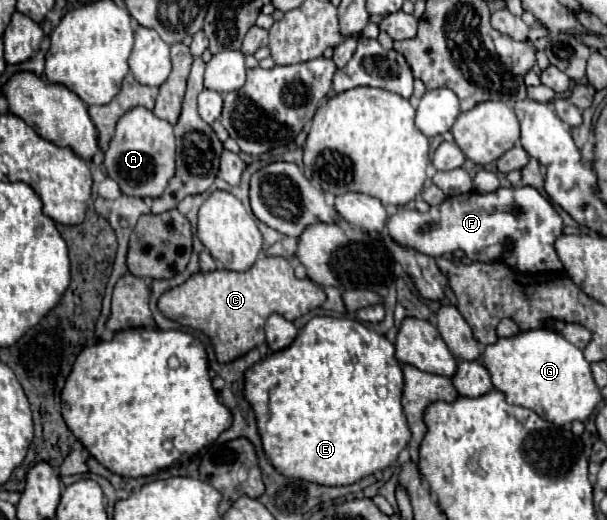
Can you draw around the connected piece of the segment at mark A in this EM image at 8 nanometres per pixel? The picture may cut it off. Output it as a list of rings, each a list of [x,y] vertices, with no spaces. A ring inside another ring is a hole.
[[[133,108],[117,122],[117,132],[105,152],[103,162],[107,176],[119,184],[123,194],[139,198],[157,198],[165,192],[175,172],[175,136],[167,120],[157,118],[147,108]]]

